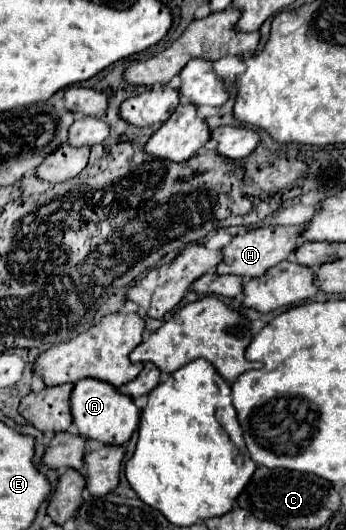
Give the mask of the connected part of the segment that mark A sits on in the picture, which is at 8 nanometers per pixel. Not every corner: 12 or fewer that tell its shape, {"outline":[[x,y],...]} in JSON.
{"outline":[[107,381],[75,383],[79,435],[127,443],[141,419],[133,397]]}

